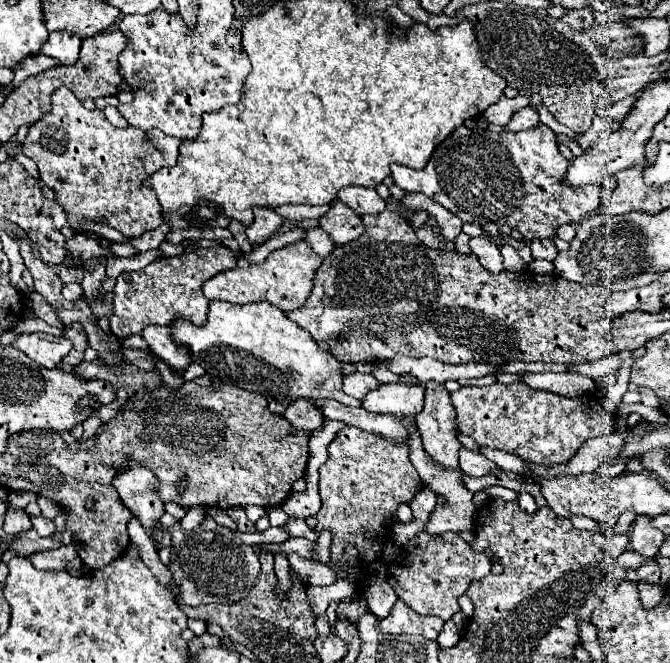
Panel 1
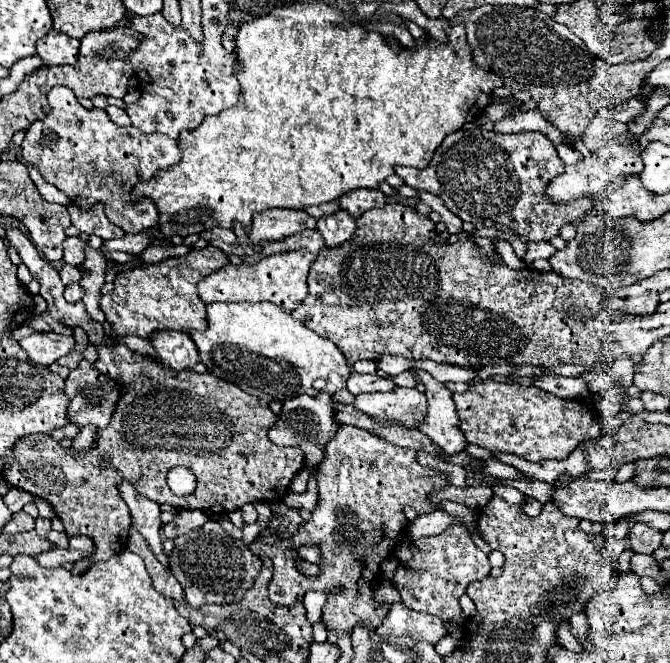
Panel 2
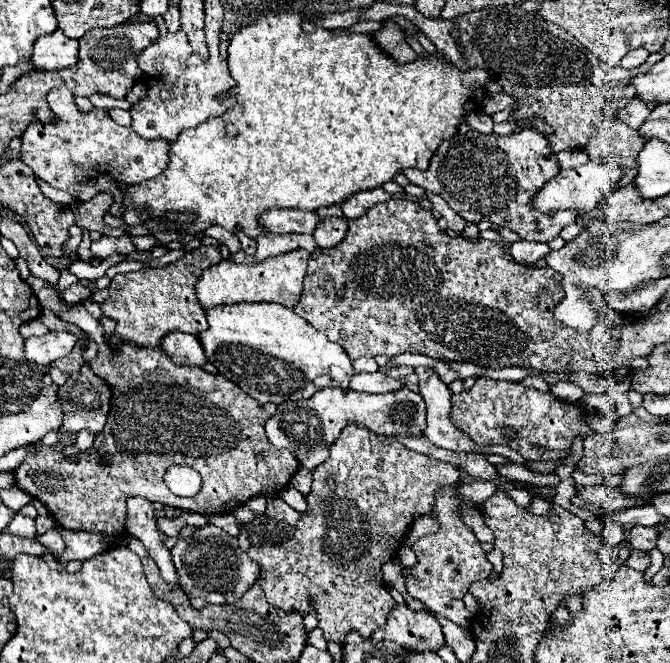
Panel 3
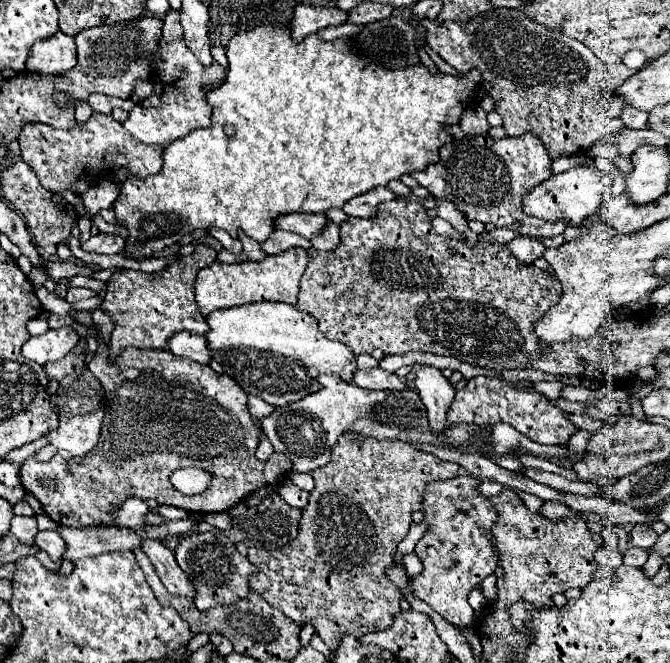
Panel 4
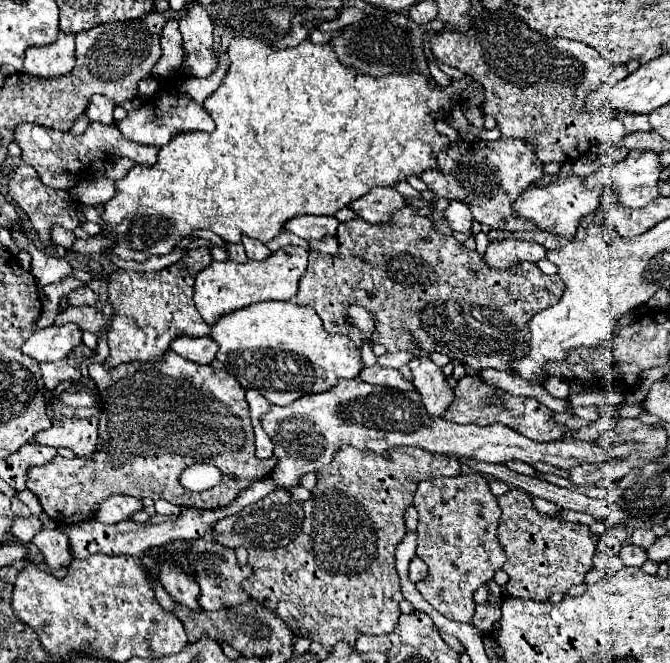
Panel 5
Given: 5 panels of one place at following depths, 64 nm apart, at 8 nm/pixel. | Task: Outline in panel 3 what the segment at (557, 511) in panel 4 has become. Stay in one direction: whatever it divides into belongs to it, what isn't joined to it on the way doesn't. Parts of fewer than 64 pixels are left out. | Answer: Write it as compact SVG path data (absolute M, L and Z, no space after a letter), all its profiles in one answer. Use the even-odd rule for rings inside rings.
M536 496L534 498L534 502L528 506L528 510L532 510L532 514L536 514L536 516L546 516L550 510L552 510L552 506L554 506L554 500L542 500L540 496Z

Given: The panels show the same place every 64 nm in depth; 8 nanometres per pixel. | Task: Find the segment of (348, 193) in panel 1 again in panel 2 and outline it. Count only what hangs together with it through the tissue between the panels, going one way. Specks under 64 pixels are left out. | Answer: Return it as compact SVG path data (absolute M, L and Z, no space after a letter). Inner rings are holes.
M378 188L376 190L352 190L352 192L346 192L340 200L338 200L340 208L346 210L350 216L358 218L362 216L366 210L370 208L382 208L386 204L386 194L380 192Z

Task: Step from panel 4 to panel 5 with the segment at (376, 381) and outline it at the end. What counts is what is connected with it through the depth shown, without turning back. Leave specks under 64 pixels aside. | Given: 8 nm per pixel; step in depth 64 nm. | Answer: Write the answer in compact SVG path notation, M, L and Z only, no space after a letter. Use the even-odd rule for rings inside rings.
M380 364L366 366L360 372L360 380L370 382L370 384L378 384L378 386L390 386L396 390L414 390L414 384L410 380L406 380L398 370L382 368Z

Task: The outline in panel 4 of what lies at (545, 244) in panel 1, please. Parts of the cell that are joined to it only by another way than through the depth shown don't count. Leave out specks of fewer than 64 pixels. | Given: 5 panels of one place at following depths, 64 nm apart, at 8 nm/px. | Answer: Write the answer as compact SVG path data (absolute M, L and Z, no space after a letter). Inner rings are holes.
M518 236L518 238L514 238L512 242L508 242L506 244L508 246L508 250L512 252L512 256L516 256L520 262L524 262L524 264L532 264L536 258L540 258L542 254L544 254L544 246L538 242L538 240L534 240L534 238L524 238L524 236Z

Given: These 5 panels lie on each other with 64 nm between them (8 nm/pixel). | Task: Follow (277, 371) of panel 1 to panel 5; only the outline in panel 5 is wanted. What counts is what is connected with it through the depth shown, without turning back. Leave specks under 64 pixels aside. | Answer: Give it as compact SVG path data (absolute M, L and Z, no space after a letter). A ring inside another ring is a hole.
M258 302L222 316L210 336L220 344L218 360L248 390L256 388L270 404L290 404L304 394L330 390L340 378L356 378L364 368L360 348L340 334L324 330L310 306L296 302Z

